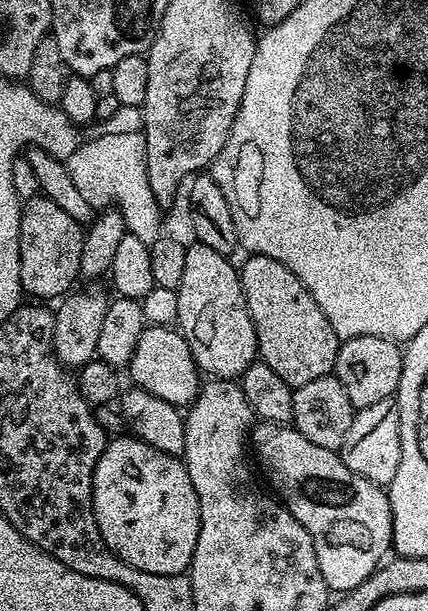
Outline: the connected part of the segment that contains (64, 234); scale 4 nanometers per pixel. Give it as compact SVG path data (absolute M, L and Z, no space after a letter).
M38 193L33 199L27 199L21 205L19 221L19 277L21 290L26 296L34 295L34 300L60 300L74 290L81 273L83 241L85 231L82 224L70 217L55 201Z

